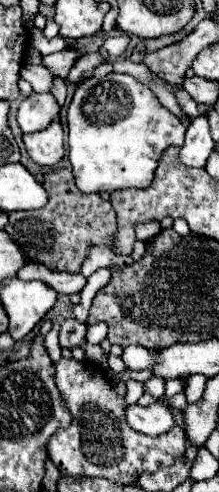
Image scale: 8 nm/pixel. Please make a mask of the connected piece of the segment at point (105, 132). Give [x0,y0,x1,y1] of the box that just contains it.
[68,73,184,193]

